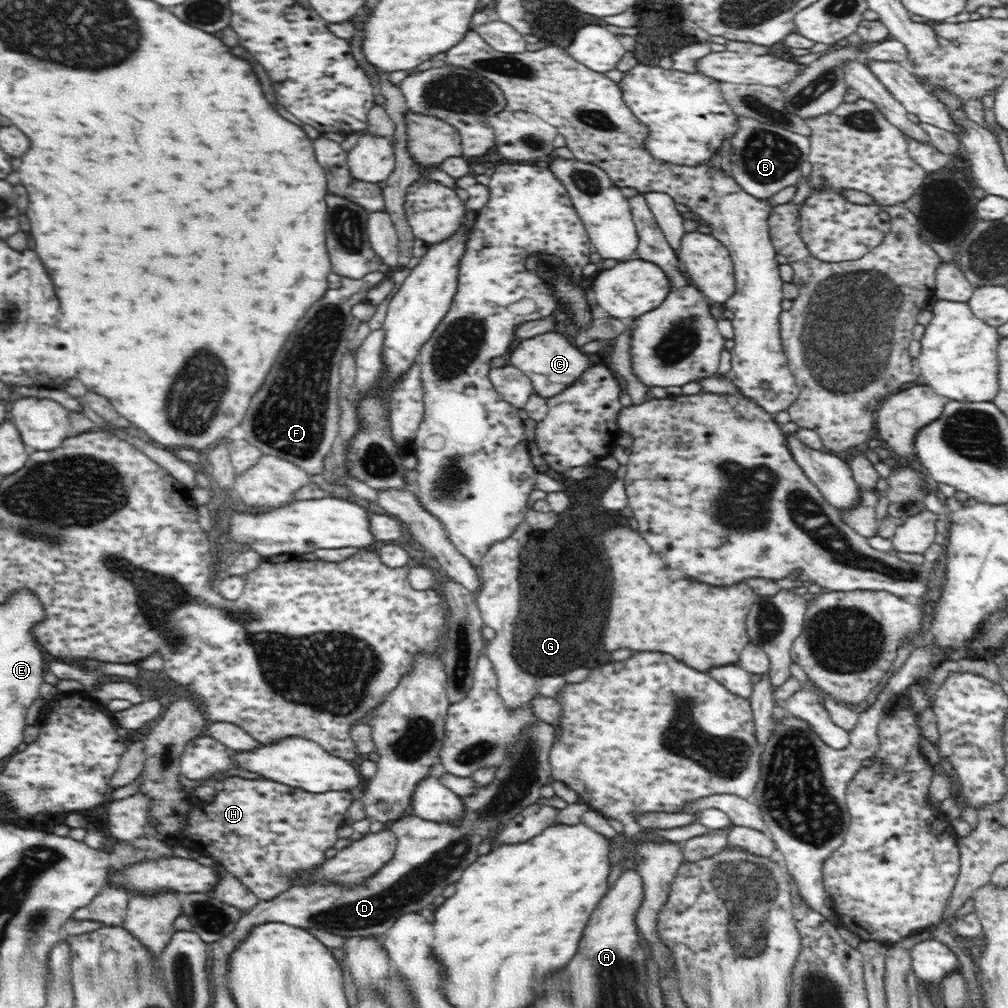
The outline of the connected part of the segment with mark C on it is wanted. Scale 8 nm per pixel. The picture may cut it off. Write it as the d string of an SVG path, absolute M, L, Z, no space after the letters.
M557 330L517 342L514 350L510 350L510 352L512 354L507 356L507 359L530 378L534 393L546 400L556 398L568 390L590 369L588 356L582 354L578 348L574 348L568 342L568 338L564 338Z

